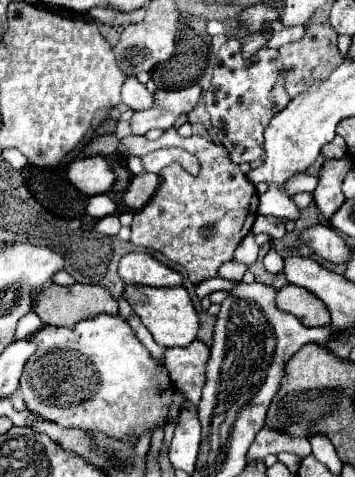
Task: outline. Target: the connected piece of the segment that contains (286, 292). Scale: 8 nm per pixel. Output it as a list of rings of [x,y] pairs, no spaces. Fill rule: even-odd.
[[[284,285],[276,293],[276,305],[278,305],[280,311],[296,315],[308,327],[330,325],[328,309],[308,289],[302,289],[302,287],[296,287],[296,285]]]

